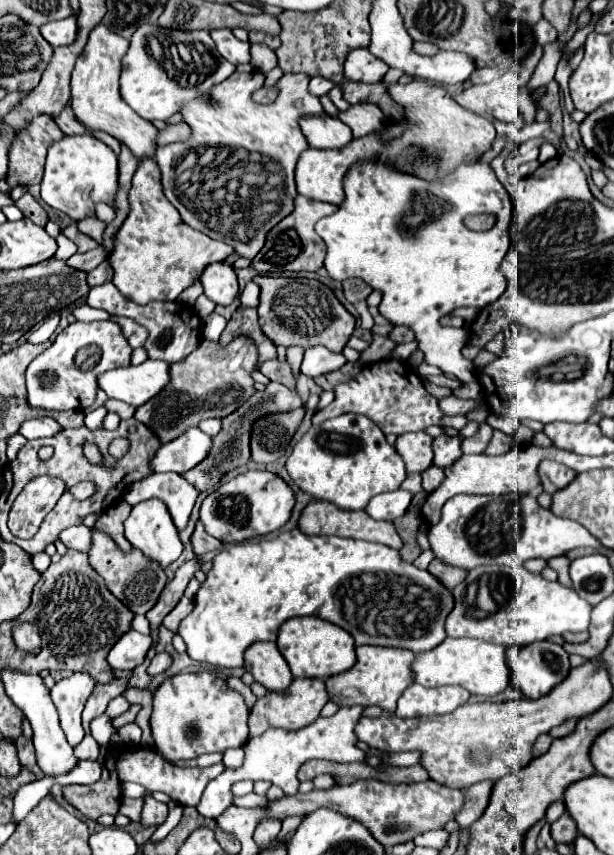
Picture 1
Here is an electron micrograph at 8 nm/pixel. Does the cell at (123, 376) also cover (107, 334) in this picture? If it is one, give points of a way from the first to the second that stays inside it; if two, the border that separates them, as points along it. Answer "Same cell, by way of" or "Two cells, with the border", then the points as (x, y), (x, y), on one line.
Two cells, with the border (100, 387), (100, 377), (106, 371), (111, 371), (112, 369), (117, 369), (118, 367), (127, 367), (132, 363)

